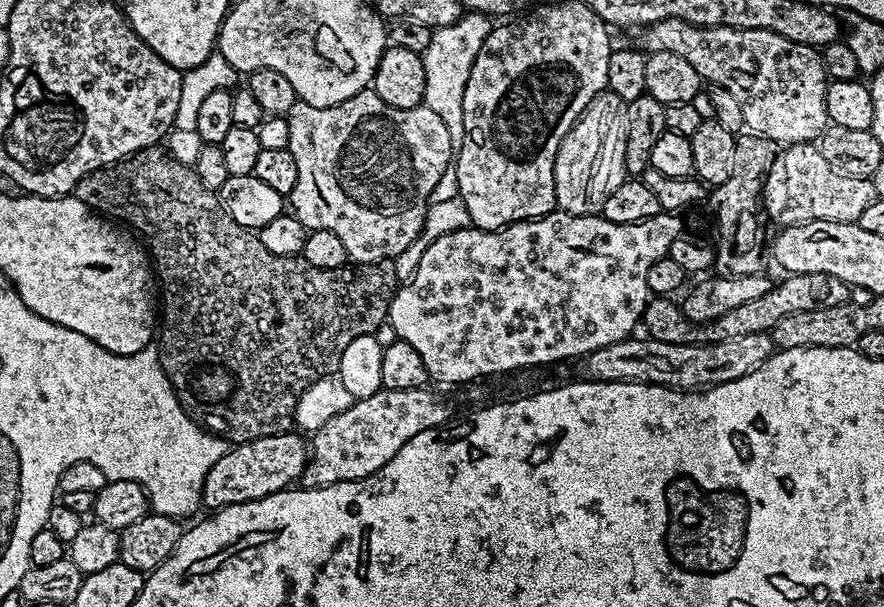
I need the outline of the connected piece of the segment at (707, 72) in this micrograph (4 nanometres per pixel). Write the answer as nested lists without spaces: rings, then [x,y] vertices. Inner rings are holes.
[[[666,18],[662,22],[647,25],[639,36],[639,47],[645,53],[678,54],[686,58],[694,70],[698,70],[701,81],[726,86],[726,90],[738,98],[738,106],[742,106],[744,127],[749,133],[775,140],[780,146],[807,144],[819,141],[820,135],[830,123],[826,114],[826,90],[830,77],[821,49],[811,48],[802,42],[790,42],[790,38],[782,38],[782,34],[774,34],[770,30],[699,28],[697,24],[678,18]]]

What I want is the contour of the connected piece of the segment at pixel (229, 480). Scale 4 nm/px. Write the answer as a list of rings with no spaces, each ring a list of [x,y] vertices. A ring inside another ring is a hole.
[[[296,430],[277,436],[254,438],[245,444],[229,447],[222,458],[218,458],[214,466],[210,466],[210,474],[206,474],[203,507],[215,510],[242,502],[254,502],[258,498],[285,491],[303,477],[309,455],[309,441]]]

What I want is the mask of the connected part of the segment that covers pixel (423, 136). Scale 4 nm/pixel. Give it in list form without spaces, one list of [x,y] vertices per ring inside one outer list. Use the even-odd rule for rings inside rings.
[[[369,86],[358,94],[346,98],[346,102],[319,108],[303,102],[297,102],[286,117],[290,126],[290,142],[288,148],[298,162],[298,182],[294,186],[290,197],[291,211],[299,218],[305,228],[309,230],[330,230],[330,234],[338,234],[342,238],[342,246],[346,246],[349,261],[356,264],[375,264],[378,260],[390,260],[402,254],[406,246],[417,243],[421,239],[420,231],[428,213],[428,206],[432,199],[434,186],[438,186],[438,178],[442,178],[444,171],[454,160],[454,141],[450,138],[450,130],[446,130],[446,122],[437,114],[435,108],[411,108],[402,110],[398,106],[390,106],[378,98],[375,88]]]

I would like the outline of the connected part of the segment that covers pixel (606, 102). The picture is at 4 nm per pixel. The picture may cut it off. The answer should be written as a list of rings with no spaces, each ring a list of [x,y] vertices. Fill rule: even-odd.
[[[599,92],[588,103],[576,124],[562,138],[554,162],[556,208],[572,216],[595,216],[603,213],[606,198],[626,179],[626,114],[628,105],[618,94]]]

